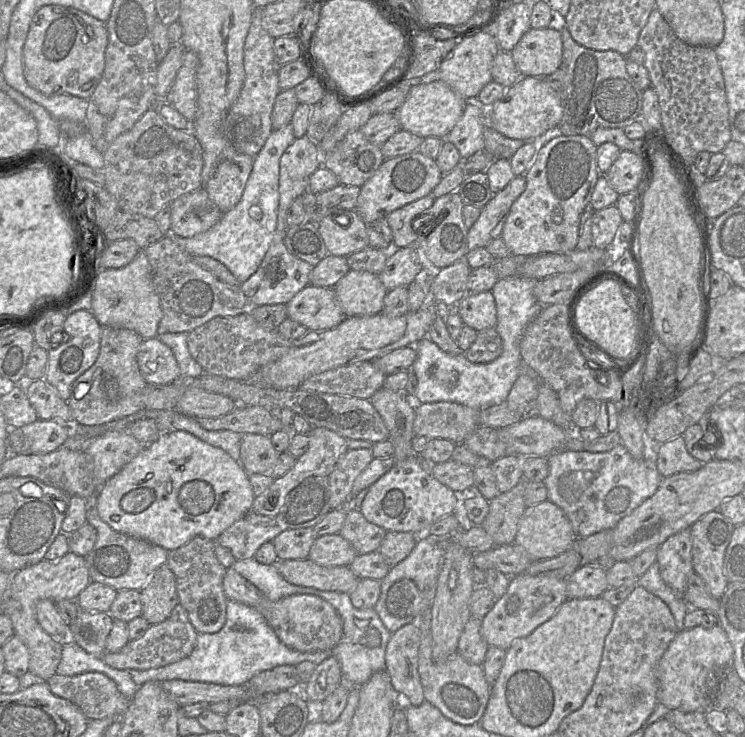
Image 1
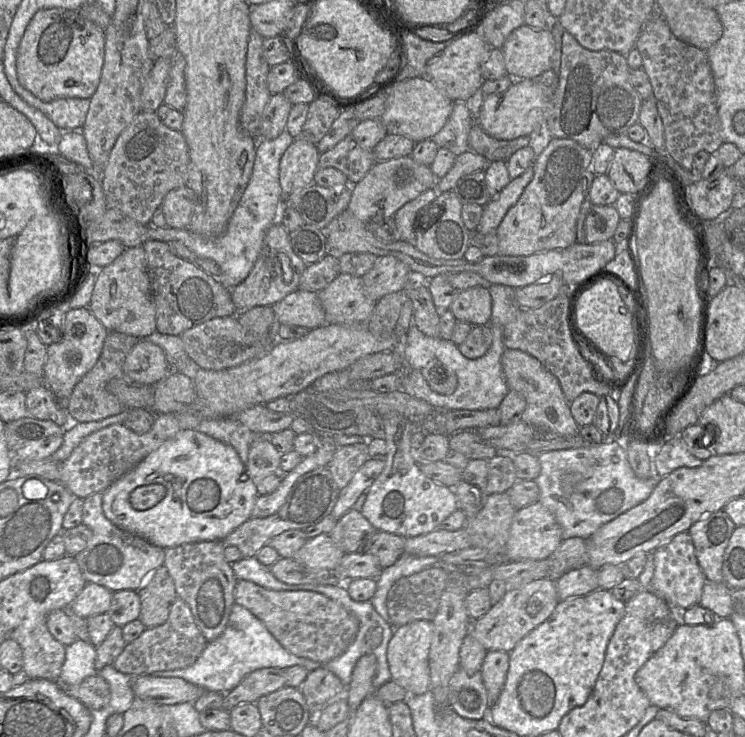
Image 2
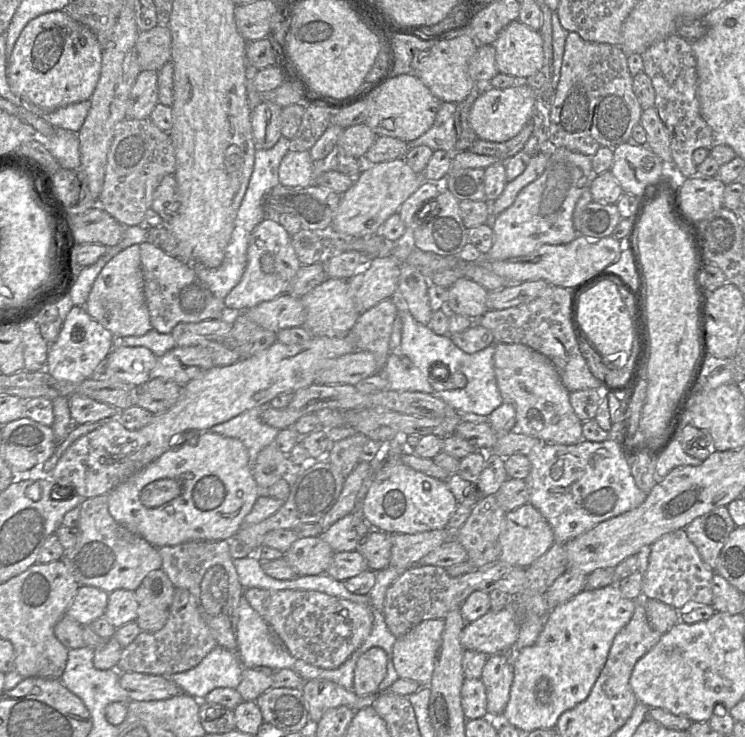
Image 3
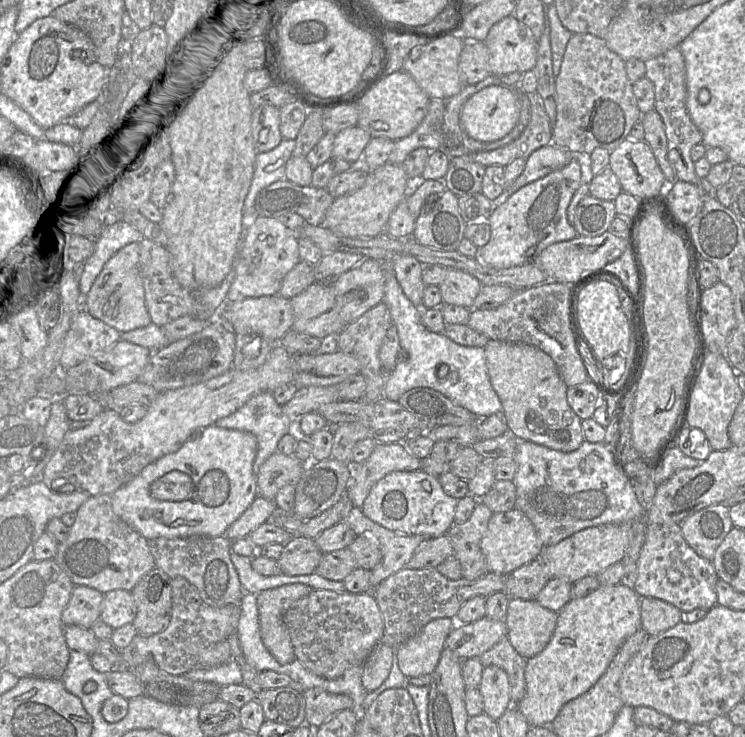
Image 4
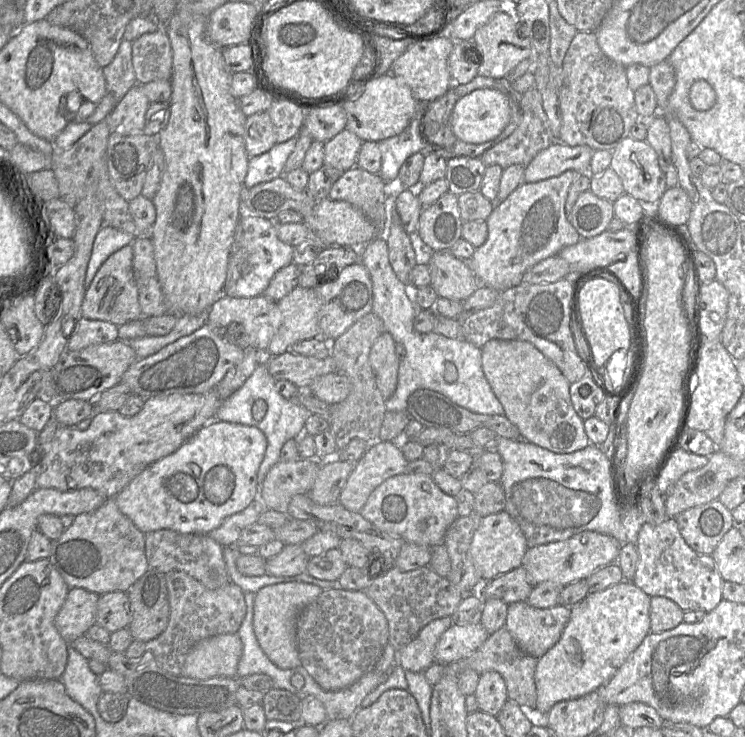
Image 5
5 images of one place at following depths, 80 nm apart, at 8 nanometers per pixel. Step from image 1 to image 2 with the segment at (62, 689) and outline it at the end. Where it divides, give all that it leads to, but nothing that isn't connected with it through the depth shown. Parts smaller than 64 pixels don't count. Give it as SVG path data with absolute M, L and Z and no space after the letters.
M89 676L79 684L58 683L66 694L80 701L90 711L100 710L110 702L110 686L100 676Z

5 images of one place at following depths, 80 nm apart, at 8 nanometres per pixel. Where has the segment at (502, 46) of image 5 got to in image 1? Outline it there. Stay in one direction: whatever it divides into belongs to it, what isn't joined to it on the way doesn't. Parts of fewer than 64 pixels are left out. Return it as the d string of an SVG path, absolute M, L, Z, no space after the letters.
M553 27L530 28L512 49L511 55L522 76L546 77L562 64L561 32Z

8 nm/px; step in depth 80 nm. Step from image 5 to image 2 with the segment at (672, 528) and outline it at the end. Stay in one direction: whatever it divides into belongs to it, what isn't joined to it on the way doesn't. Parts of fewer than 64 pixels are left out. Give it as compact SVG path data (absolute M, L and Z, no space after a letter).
M681 532L659 546L653 552L653 562L655 569L651 589L657 596L684 609L699 605L706 577L698 564L688 532Z

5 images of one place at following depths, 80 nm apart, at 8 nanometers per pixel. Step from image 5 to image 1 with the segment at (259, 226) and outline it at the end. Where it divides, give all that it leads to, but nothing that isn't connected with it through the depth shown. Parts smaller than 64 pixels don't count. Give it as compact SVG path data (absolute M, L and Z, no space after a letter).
M275 231L273 241L257 271L240 285L240 290L250 306L287 304L300 290L309 285L309 276L314 266L292 255L285 243L285 235Z

